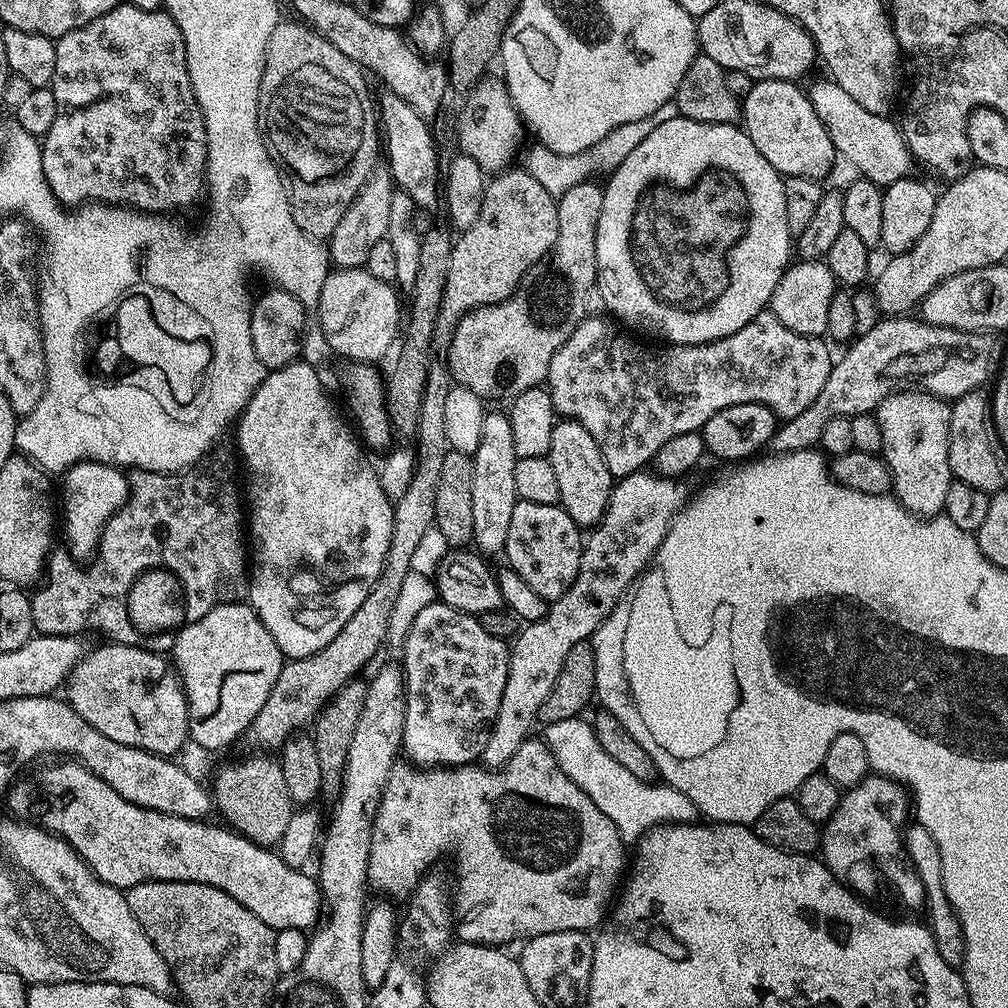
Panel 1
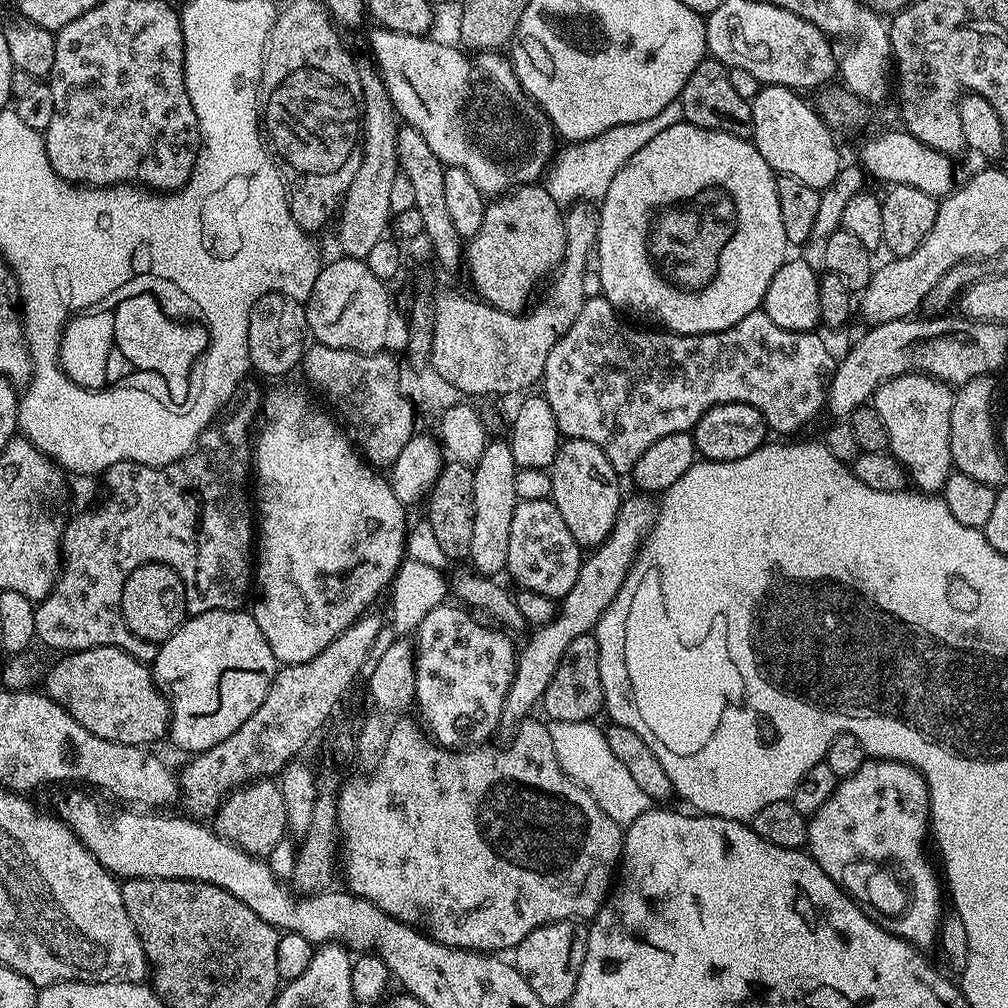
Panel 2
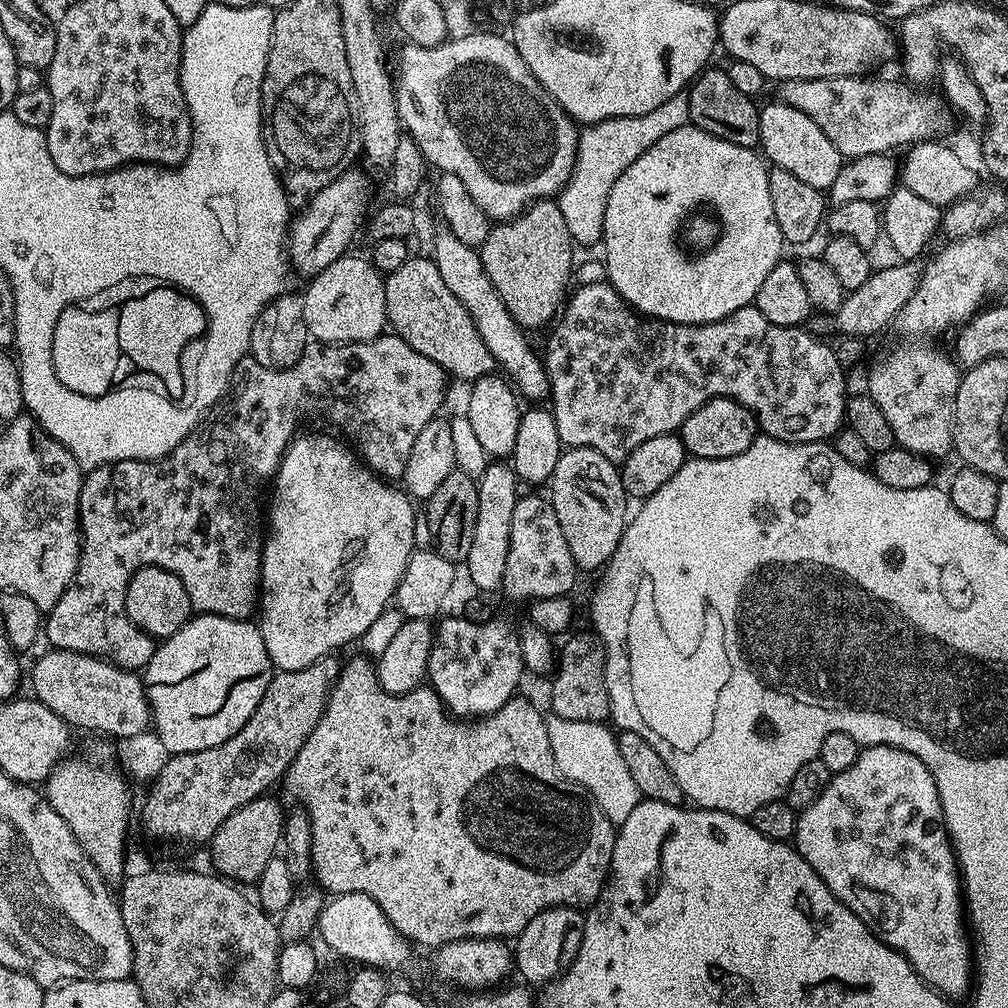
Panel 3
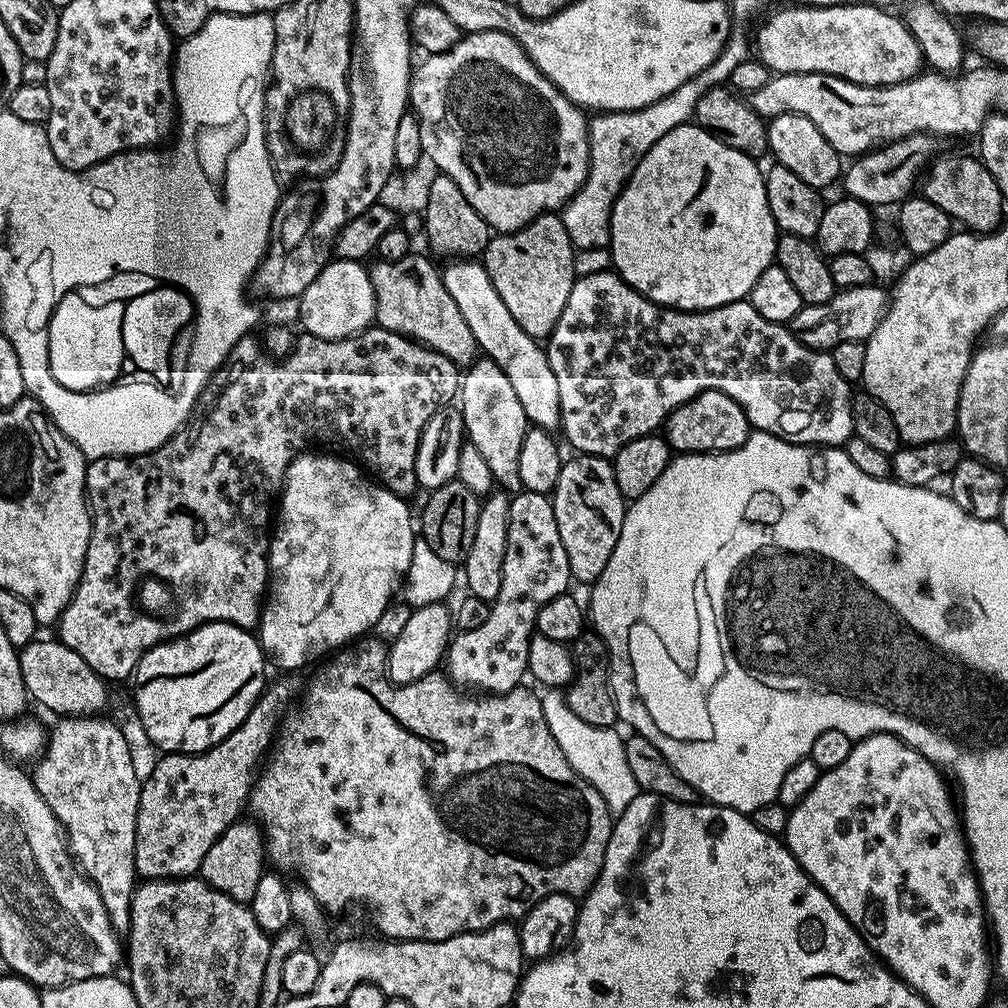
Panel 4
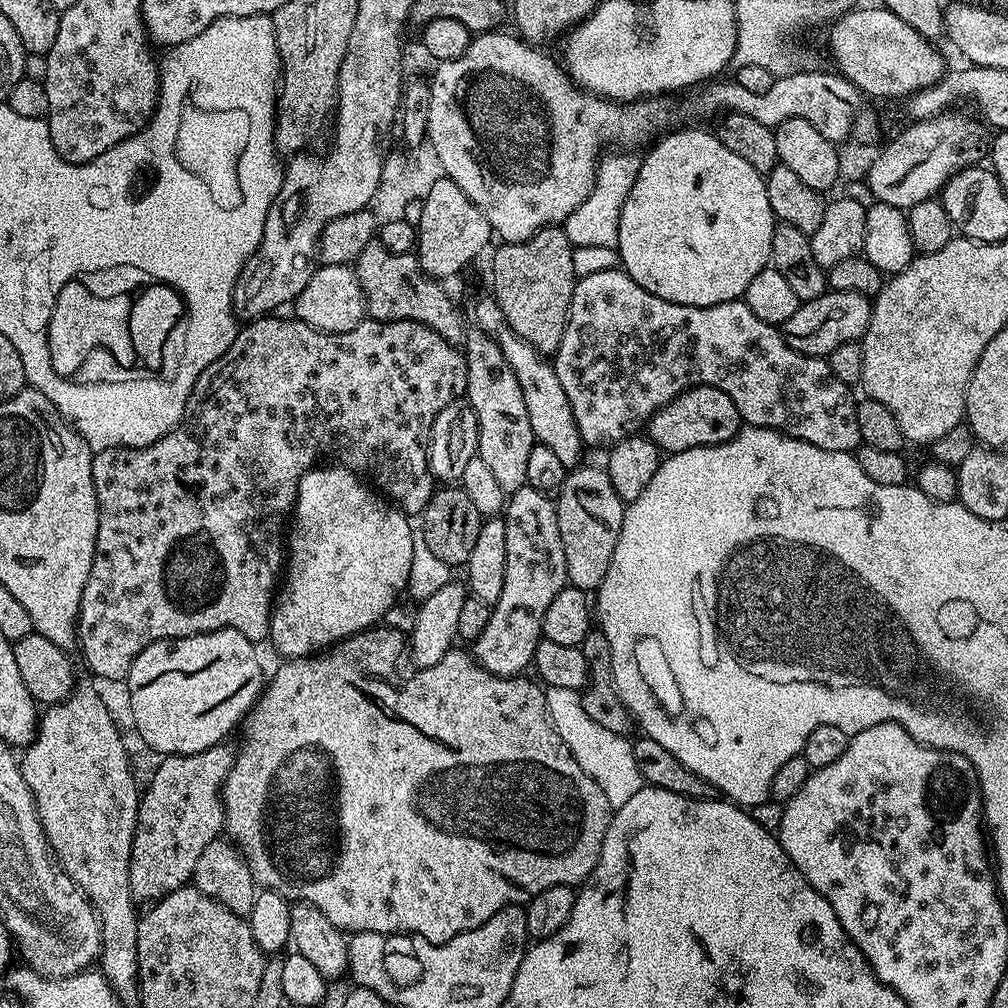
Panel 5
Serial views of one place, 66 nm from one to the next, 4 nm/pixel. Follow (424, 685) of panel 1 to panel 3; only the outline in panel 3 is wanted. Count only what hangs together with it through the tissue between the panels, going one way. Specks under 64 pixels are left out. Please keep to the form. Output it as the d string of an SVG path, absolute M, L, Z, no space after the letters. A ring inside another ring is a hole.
M499 618L484 624L457 620L444 620L440 628L438 624L438 631L432 637L426 680L453 717L483 718L517 695L520 675L526 672L520 633Z

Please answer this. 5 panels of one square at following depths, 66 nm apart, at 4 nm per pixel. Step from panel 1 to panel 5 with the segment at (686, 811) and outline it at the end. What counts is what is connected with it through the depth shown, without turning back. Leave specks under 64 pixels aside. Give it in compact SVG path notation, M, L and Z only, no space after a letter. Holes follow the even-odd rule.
M562 686L544 688L544 697L548 707L548 717L551 718L557 734L566 742L570 754L582 766L582 770L598 786L602 786L602 794L606 794L608 805L613 810L626 806L638 790L645 787L644 780L640 777L638 762L634 762L632 753L632 740L627 735L606 730L606 726L598 726L590 714L586 714L584 702L580 692L562 690Z

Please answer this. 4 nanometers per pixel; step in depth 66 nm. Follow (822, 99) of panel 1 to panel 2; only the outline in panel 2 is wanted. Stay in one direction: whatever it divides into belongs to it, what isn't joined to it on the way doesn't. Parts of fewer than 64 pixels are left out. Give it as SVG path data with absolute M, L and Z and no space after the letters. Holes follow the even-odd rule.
M905 130L880 132L877 136L870 137L860 152L860 160L865 173L869 177L885 180L885 185L914 186L914 190L922 190L922 194L937 198L947 196L957 183L956 176L952 173L953 157L932 149Z

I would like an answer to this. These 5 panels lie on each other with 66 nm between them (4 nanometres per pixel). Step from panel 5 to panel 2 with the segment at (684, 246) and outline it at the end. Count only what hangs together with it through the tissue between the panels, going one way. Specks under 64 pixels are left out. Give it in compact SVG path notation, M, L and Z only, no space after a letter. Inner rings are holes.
M681 122L662 130L662 134L650 138L618 174L614 174L614 182L610 182L610 190L606 190L604 199L598 204L600 229L596 235L594 249L594 269L601 276L603 296L621 313L637 312L640 316L649 316L657 320L661 329L677 332L683 336L697 336L711 332L724 332L730 326L742 322L746 314L757 311L764 303L766 286L770 286L770 278L782 267L789 255L790 245L786 238L786 230L782 226L782 209L778 207L777 173L758 154L751 139L734 134L726 134L709 128L699 128L687 122Z

